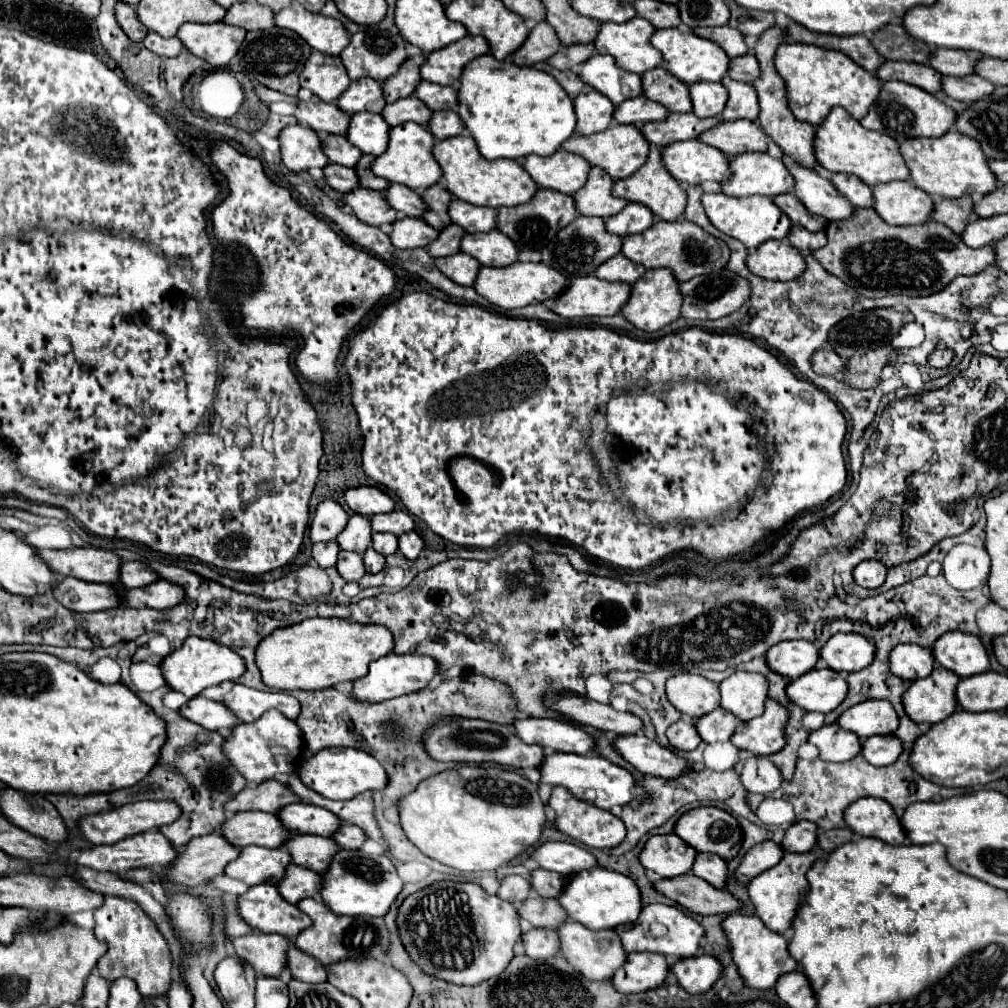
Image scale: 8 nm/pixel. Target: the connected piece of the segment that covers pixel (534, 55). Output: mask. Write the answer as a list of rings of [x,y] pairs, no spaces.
[[[542,21],[530,31],[526,43],[518,49],[516,55],[512,55],[512,61],[516,65],[534,65],[538,61],[550,59],[552,53],[556,53],[560,47],[562,43],[556,31],[546,21]]]

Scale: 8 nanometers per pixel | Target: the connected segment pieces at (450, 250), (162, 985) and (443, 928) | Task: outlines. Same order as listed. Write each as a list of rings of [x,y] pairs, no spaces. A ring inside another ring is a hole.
[[[448,225],[446,229],[440,231],[440,237],[436,239],[436,243],[428,245],[428,253],[432,253],[432,257],[448,257],[460,251],[460,241],[466,235],[466,231],[460,225]]]
[[[106,897],[100,909],[102,911],[98,911],[98,915],[94,911],[94,935],[108,945],[106,955],[98,961],[98,973],[106,981],[100,975],[92,973],[86,979],[84,995],[93,996],[94,1002],[105,1002],[108,1007],[109,983],[114,983],[118,977],[132,977],[144,997],[164,997],[172,985],[172,955],[156,925],[142,913],[142,909],[134,901],[122,897]]]
[[[438,881],[408,895],[398,907],[396,925],[398,925],[400,941],[408,951],[410,959],[426,975],[438,977],[454,985],[476,985],[488,977],[500,975],[506,969],[508,961],[514,957],[512,947],[520,939],[516,909],[508,901],[498,899],[496,895],[486,895],[484,889],[478,887],[476,883]]]

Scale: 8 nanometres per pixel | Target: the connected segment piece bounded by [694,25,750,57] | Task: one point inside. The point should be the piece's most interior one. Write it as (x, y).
(731, 40)

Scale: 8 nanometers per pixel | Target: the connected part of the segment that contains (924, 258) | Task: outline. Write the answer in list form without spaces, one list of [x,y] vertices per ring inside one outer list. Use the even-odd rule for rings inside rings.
[[[856,209],[852,219],[826,225],[828,245],[812,253],[824,269],[840,277],[856,293],[866,297],[928,295],[942,291],[954,277],[976,275],[996,261],[994,247],[972,249],[946,225],[928,221],[922,225],[888,225],[876,209]]]

